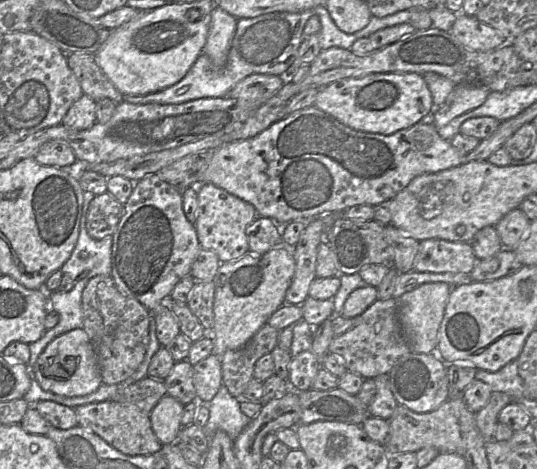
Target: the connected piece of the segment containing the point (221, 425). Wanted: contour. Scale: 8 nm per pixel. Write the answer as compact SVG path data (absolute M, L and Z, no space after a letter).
M222 384L213 399L207 404L209 418L203 426L207 437L211 438L218 430L225 431L234 441L251 418L242 413L240 399L232 396Z

